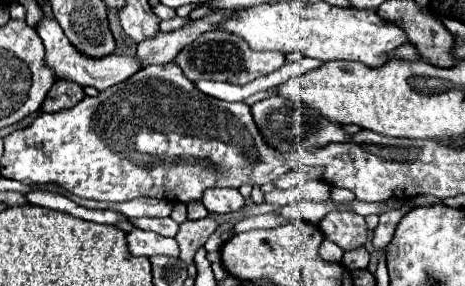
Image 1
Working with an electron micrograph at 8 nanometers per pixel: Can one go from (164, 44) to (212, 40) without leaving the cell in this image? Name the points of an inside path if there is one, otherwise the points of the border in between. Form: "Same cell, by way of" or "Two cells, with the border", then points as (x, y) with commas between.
Two cells, with the border (173, 62), (173, 59), (187, 45), (193, 43), (203, 33), (216, 30)

